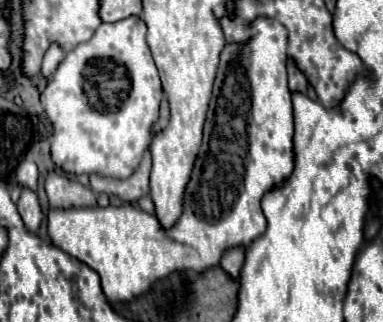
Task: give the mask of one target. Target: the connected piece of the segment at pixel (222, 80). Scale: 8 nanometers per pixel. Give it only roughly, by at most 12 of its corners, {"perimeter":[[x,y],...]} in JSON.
{"perimeter":[[282,24],[224,46],[170,230],[130,204],[52,208],[108,302],[264,234],[294,168]]}

